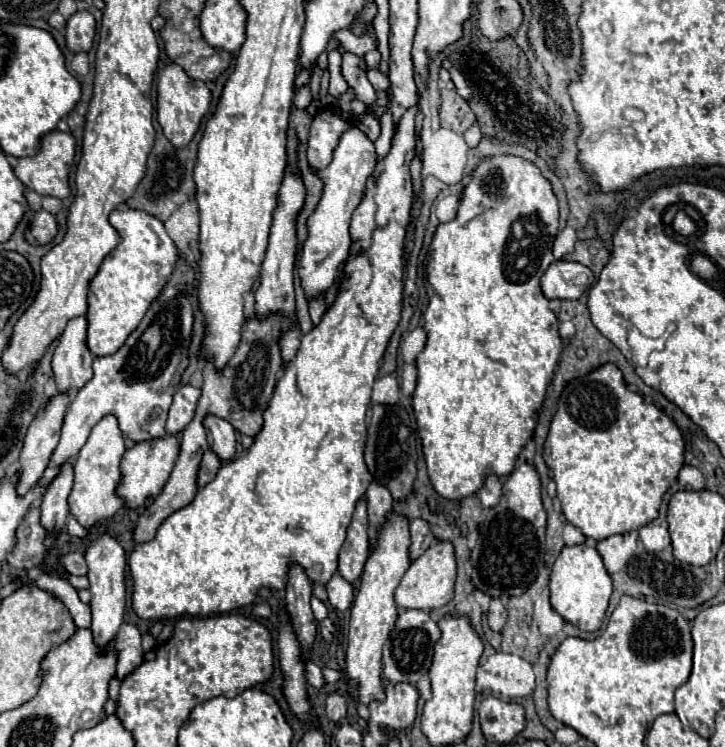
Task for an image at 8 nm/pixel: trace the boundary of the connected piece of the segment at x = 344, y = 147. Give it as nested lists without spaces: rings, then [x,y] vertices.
[[[350,126],[342,134],[328,168],[318,170],[309,166],[311,173],[322,178],[324,194],[314,214],[308,218],[308,238],[300,254],[300,280],[308,296],[324,294],[332,286],[332,282],[340,276],[338,266],[348,258],[350,250],[350,234],[348,234],[350,218],[362,200],[366,180],[374,172],[374,166],[376,166],[374,142],[356,126]]]

